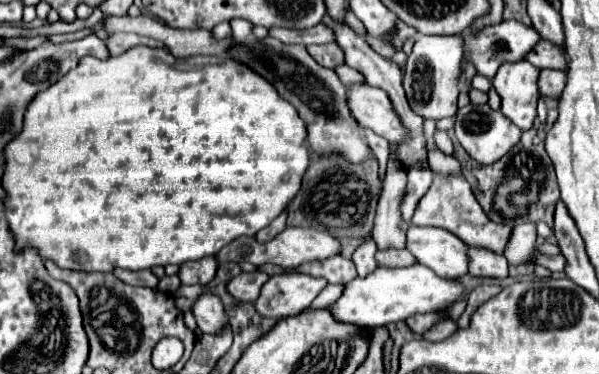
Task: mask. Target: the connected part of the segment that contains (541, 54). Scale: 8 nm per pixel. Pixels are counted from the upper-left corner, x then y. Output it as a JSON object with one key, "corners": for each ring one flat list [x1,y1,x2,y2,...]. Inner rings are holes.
{"corners":[[541,40,529,54,527,60,539,68,555,68,555,70,567,70,569,62,565,56,565,48,553,42]]}

